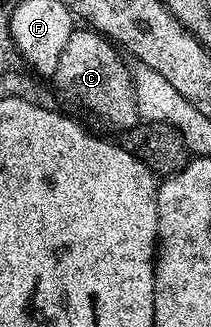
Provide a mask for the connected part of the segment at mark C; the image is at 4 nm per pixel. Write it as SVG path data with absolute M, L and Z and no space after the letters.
M74 29L71 33L71 41L67 41L67 49L59 57L59 69L51 76L52 82L57 82L57 87L69 99L74 99L81 107L86 107L93 115L98 115L105 123L118 127L118 132L132 131L138 126L141 114L135 101L135 89L133 88L133 76L130 64L125 64L122 52L114 44L110 43L104 35L100 35L92 29Z

